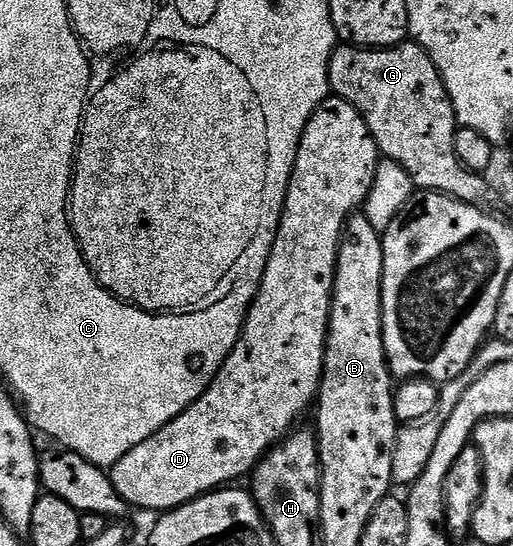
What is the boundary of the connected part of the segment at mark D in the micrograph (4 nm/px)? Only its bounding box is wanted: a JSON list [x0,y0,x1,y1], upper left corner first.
[109,96,379,512]

